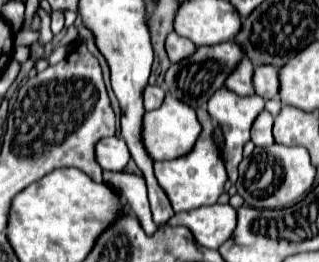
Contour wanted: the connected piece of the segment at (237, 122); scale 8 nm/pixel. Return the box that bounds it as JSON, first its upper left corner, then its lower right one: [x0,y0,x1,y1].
[209,91,265,181]

